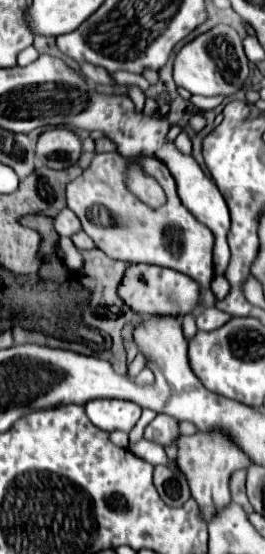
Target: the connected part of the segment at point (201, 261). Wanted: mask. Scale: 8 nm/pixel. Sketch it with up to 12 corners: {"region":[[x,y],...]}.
{"region":[[117,152],[67,186],[67,206],[113,260],[157,264],[209,288],[213,232],[157,158],[167,202],[125,186]]}

